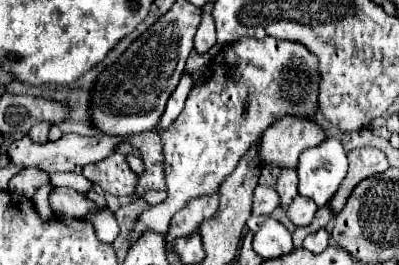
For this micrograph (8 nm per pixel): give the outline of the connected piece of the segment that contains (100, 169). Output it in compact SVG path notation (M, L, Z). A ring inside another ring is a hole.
M113 153L109 159L85 165L83 175L91 179L91 183L99 185L105 193L115 197L127 197L135 193L137 177L129 169L127 157L121 153Z

